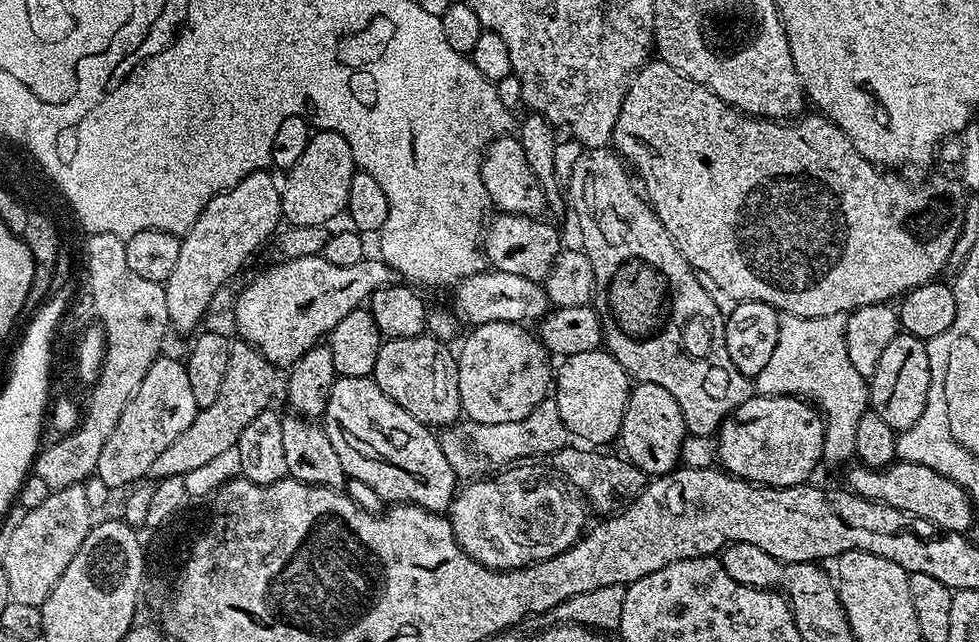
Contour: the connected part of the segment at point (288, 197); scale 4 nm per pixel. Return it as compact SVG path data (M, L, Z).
M317 131L309 135L306 150L302 150L302 156L294 162L292 168L287 169L288 176L282 180L280 188L280 210L283 219L289 225L318 226L326 223L330 218L341 215L348 207L348 195L350 194L350 182L353 172L357 171L356 163L352 157L350 146L344 138L336 132Z

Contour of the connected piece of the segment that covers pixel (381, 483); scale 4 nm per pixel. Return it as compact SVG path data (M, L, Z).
M340 378L332 385L332 392L329 395L328 404L322 415L322 423L324 422L323 435L330 442L330 446L334 446L334 454L338 454L338 462L342 462L342 470L345 477L357 480L358 482L366 482L366 486L370 486L370 490L374 490L374 494L378 494L389 505L412 505L418 508L424 508L428 512L437 512L440 514L447 513L458 491L458 477L456 471L452 469L452 461L440 449L440 444L435 440L433 433L429 431L423 424L419 424L414 418L410 418L410 414L406 414L406 410L402 410L402 406L398 406L384 392L383 388L372 378Z

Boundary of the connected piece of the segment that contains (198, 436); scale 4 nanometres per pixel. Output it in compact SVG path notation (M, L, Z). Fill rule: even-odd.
M238 351L231 357L231 364L221 389L218 390L218 397L210 406L199 409L204 416L196 413L200 420L194 418L178 438L174 438L176 444L170 442L166 450L162 450L164 456L158 454L160 460L155 459L156 468L150 466L147 475L153 481L159 482L165 476L179 476L185 472L192 471L198 466L205 465L210 458L217 457L218 454L225 453L230 447L234 447L239 442L239 436L243 428L261 411L267 407L268 388L275 378L277 369L269 364L267 360L251 351Z

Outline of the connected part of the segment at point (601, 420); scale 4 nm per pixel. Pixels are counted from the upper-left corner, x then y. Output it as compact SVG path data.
M607 350L594 352L579 352L567 357L563 361L560 373L556 376L556 393L554 399L558 406L558 414L562 414L562 422L568 427L569 433L576 436L588 446L604 446L611 440L615 441L620 434L620 427L624 422L624 415L628 406L628 393L630 391L630 377L626 369L617 362L612 353Z

